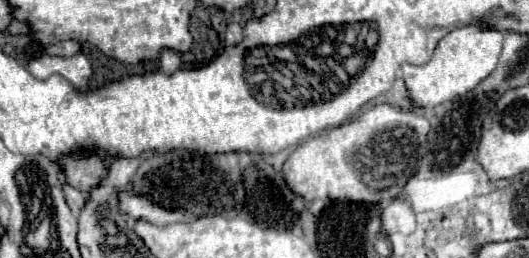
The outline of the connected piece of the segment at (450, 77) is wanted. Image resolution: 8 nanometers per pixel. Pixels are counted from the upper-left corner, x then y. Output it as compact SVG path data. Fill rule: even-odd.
M477 23L459 27L447 33L435 47L433 59L425 65L403 65L403 79L413 97L415 105L435 107L439 103L451 101L473 87L477 87L497 65L503 49L503 33L495 27L481 27Z

